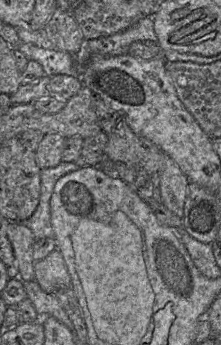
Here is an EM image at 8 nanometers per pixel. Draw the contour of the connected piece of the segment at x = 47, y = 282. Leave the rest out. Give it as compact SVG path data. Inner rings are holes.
M57 249L35 262L34 277L41 289L49 294L72 286L63 256Z

